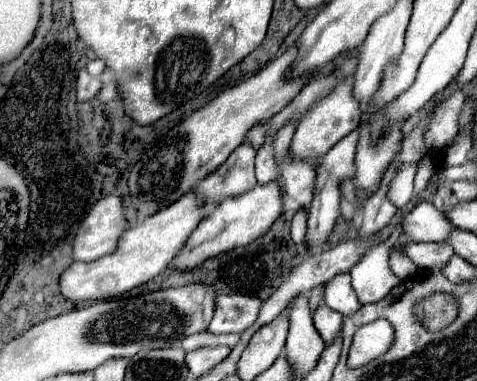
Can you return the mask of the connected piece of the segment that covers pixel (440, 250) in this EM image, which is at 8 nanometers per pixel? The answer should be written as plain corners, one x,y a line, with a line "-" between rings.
446,241
440,243
406,243
402,245
402,253
412,259
420,269
438,271
444,263
454,255
452,247

